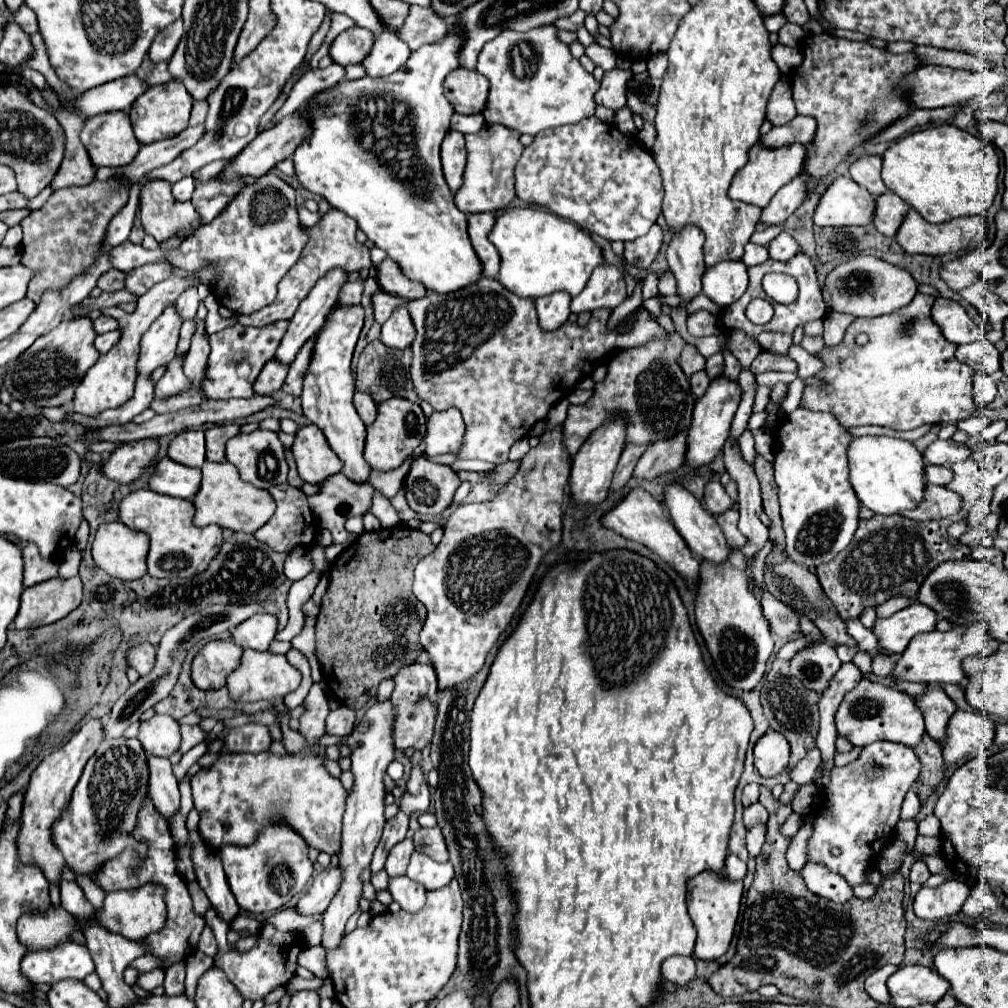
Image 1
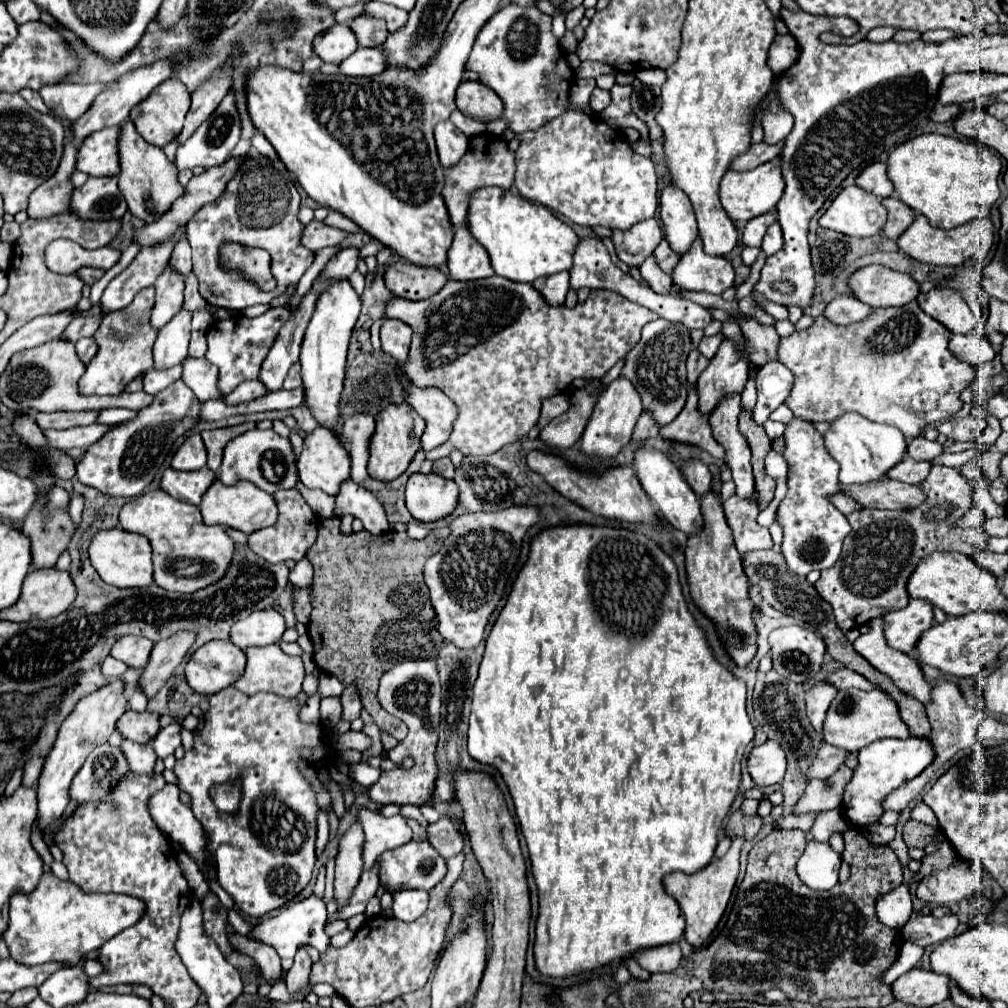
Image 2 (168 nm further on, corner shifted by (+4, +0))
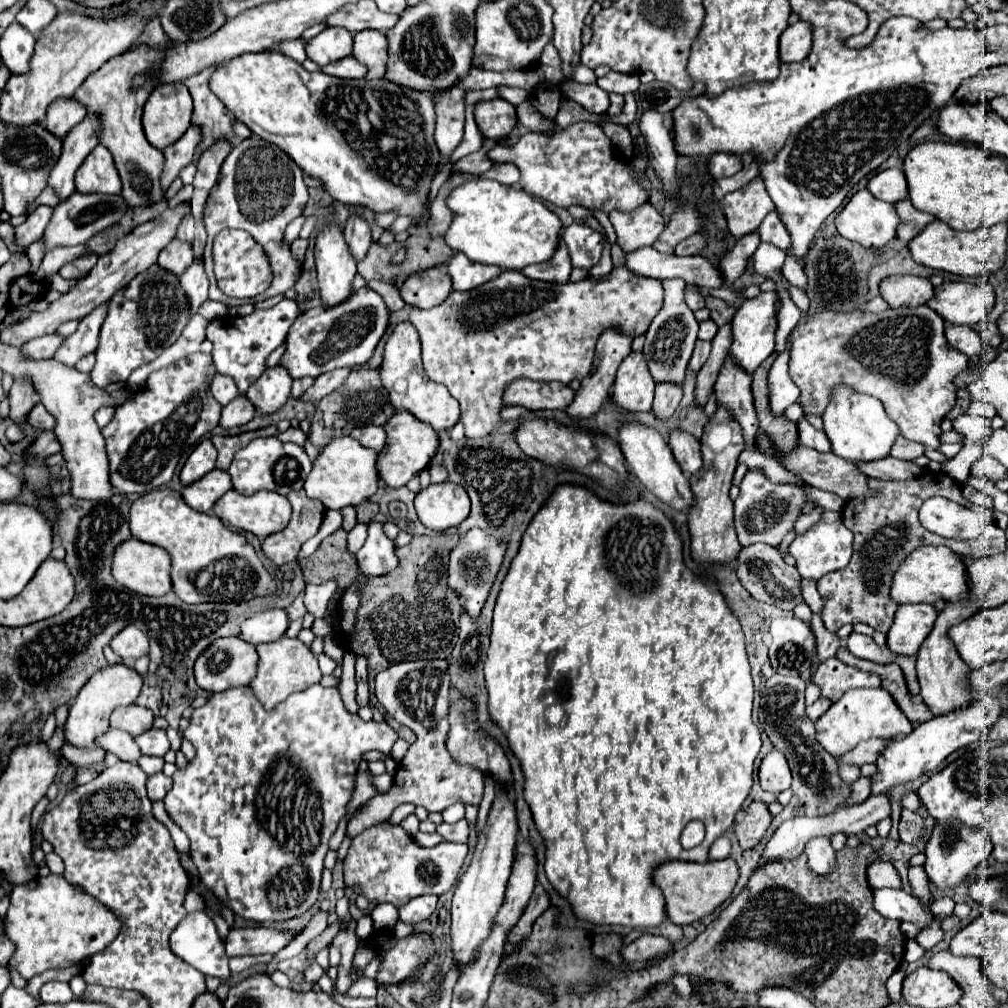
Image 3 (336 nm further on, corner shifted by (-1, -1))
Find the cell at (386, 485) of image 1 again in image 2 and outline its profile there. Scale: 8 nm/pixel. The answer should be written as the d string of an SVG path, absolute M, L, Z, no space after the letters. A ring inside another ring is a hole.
M353 414L343 422L341 436L347 440L347 448L351 454L351 478L361 484L367 474L369 460L369 440L375 432L375 418L369 414Z

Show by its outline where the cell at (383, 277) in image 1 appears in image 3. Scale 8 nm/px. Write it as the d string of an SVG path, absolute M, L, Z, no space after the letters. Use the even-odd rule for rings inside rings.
M432 267L420 275L414 275L414 277L410 275L402 283L400 295L402 295L406 305L430 309L430 307L442 303L448 297L450 289L452 289L450 275L444 269Z

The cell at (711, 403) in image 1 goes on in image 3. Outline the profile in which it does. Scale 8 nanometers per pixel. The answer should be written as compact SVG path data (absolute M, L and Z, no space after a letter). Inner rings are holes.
M760 293L756 299L746 301L732 319L732 345L728 355L734 357L738 367L742 367L748 375L752 375L758 365L774 351L774 331L776 331L776 293Z

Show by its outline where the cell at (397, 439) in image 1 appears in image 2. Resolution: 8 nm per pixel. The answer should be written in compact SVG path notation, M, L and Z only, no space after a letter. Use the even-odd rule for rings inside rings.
M389 404L377 416L377 430L371 440L371 458L367 464L367 472L375 480L397 480L421 448L421 434L425 430L425 420L409 406L409 404Z

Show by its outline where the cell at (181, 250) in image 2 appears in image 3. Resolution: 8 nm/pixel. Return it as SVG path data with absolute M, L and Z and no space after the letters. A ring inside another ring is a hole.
M188 215L188 217L184 217L184 221L180 223L180 227L178 227L178 235L176 235L180 241L184 241L184 243L194 243L194 217L192 215Z

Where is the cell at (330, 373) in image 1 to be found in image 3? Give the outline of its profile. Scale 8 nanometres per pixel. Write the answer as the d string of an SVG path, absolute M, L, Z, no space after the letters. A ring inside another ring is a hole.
M326 225L316 235L316 267L318 267L318 285L320 285L320 301L324 307L336 307L350 299L354 293L352 279L356 275L356 261L350 257L350 249L342 237L342 231L336 225Z

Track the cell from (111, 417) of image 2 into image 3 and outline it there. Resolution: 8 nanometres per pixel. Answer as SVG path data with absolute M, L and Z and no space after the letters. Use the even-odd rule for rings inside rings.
M104 407L104 409L98 409L96 411L96 415L94 415L94 419L96 419L96 423L98 423L98 427L102 429L102 427L106 427L112 419L114 419L114 407Z

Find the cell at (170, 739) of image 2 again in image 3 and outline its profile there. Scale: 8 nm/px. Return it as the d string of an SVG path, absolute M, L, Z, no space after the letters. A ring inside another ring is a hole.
M150 729L142 735L136 737L142 755L156 755L156 757L164 757L170 751L170 741L166 735L166 729Z

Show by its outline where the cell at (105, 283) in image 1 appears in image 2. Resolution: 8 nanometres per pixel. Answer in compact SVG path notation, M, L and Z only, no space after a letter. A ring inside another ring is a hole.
M85 266L85 268L79 268L75 274L77 274L77 276L81 276L81 280L85 280L85 284L87 284L87 286L91 286L91 284L93 284L101 274L103 274L103 270L87 268L87 266Z

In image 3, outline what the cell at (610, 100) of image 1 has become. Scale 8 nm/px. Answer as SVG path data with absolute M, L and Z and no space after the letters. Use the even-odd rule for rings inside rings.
M564 81L562 91L566 97L580 103L590 113L606 113L608 111L608 93L602 91L598 85L580 85L574 81Z

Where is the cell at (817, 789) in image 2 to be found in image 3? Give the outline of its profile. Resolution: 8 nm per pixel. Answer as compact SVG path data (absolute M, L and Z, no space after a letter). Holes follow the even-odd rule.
M840 765L838 775L846 785L852 787L860 779L860 767L856 767L856 765Z

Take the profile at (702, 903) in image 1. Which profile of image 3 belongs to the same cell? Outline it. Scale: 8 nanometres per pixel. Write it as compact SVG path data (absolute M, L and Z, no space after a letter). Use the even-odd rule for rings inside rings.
M722 859L722 861L708 861L706 865L698 863L686 863L686 861L670 861L666 865L660 865L654 873L654 883L662 889L666 897L666 909L668 919L680 927L690 925L694 921L700 921L702 917L714 913L734 891L738 881L738 863L734 859Z

